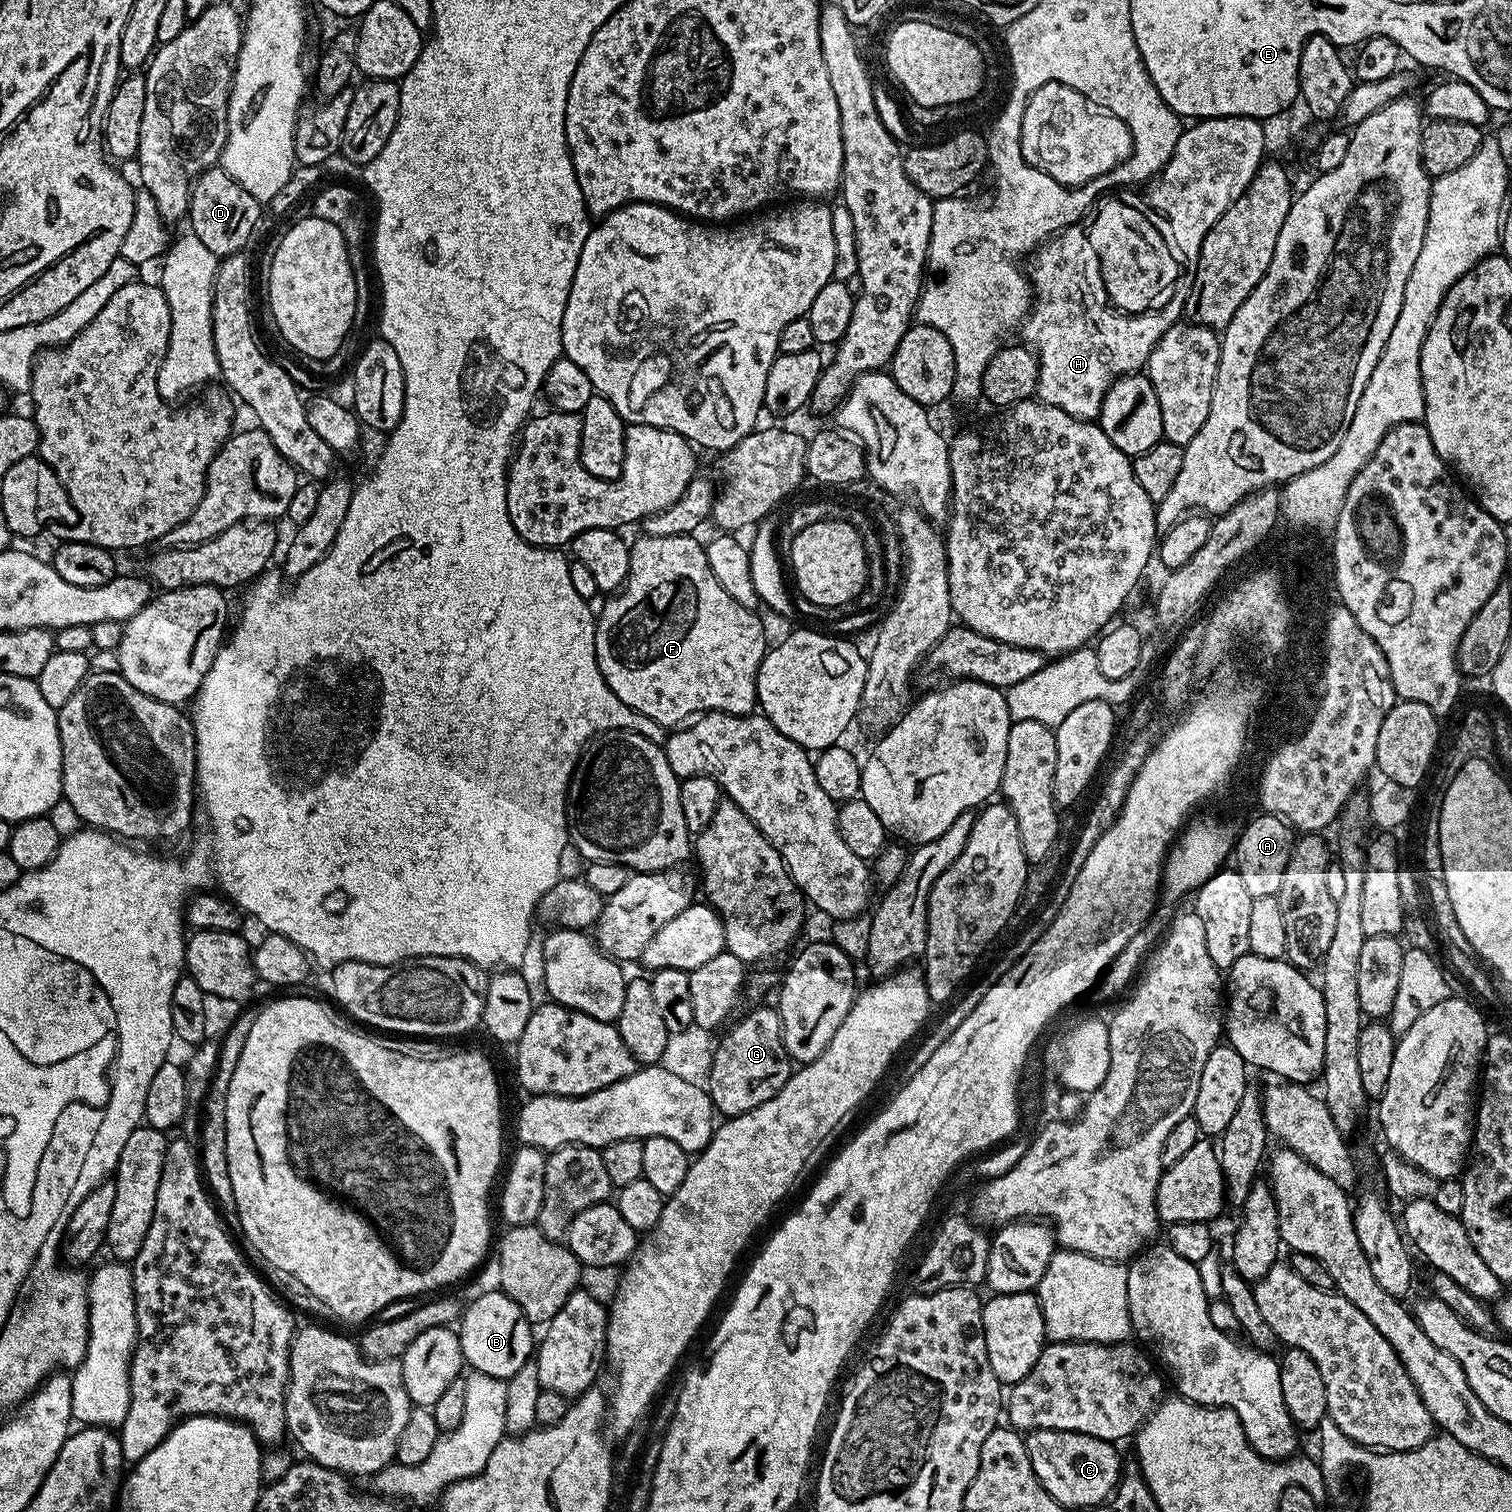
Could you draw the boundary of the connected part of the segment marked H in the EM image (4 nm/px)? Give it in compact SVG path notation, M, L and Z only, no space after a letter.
M1214 116L1200 118L1189 124L1192 125L1189 128L1187 125L1181 131L1178 146L1174 146L1174 154L1166 162L1164 169L1147 185L1149 206L1154 211L1161 212L1166 219L1172 220L1170 240L1183 269L1170 295L1159 305L1160 312L1149 310L1129 314L1113 308L1112 301L1106 294L1106 286L1102 282L1098 254L1094 254L1094 246L1090 246L1088 233L1079 223L1071 224L1063 232L1057 232L1031 253L1027 261L1028 268L1026 264L1026 275L1028 283L1032 286L1034 299L1030 315L1020 325L1018 335L1021 336L1019 339L1035 352L1040 364L1035 395L1043 404L1058 406L1058 410L1066 410L1066 414L1079 420L1095 421L1112 385L1122 376L1139 373L1147 365L1150 354L1162 334L1166 334L1170 326L1181 323L1184 303L1192 289L1192 273L1198 266L1206 234L1210 234L1214 222L1218 222L1218 218L1222 218L1228 207L1244 193L1246 186L1250 186L1254 174L1266 156L1263 126L1261 121L1255 120L1253 116Z

